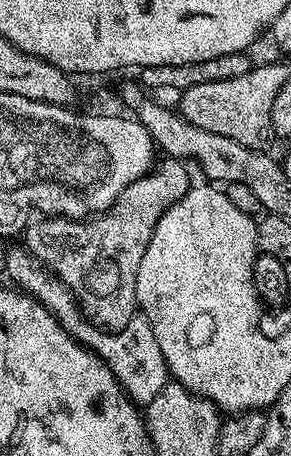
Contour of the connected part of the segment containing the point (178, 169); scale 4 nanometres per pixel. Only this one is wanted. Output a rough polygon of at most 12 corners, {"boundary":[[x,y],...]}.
{"boundary":[[160,159],[110,210],[35,218],[28,251],[116,332],[137,314],[141,258],[193,187]]}

